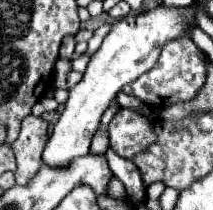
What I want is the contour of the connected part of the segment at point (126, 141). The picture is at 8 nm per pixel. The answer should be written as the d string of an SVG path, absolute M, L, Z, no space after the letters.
M119 111L109 125L109 141L113 151L119 157L133 159L133 155L141 153L145 147L153 143L153 119L137 113L137 111Z

